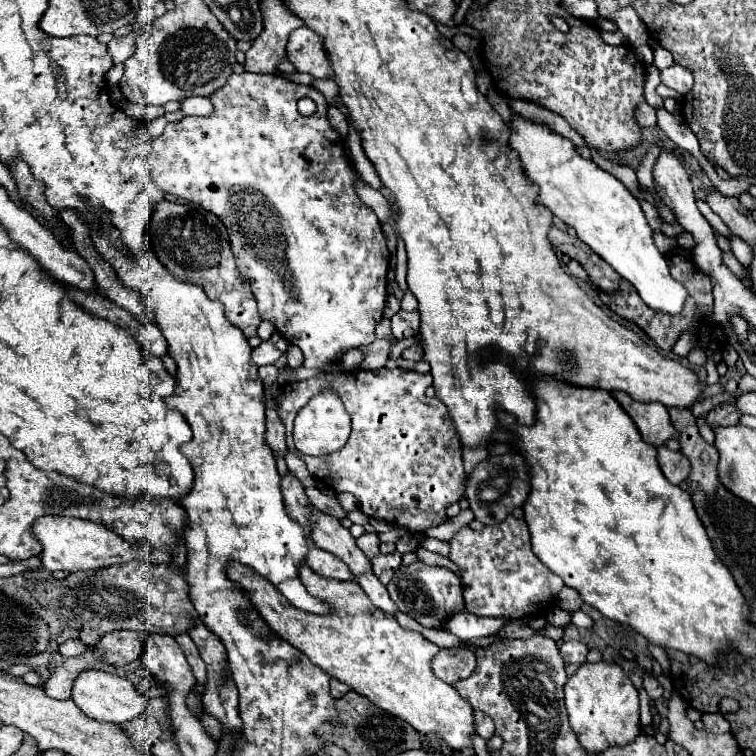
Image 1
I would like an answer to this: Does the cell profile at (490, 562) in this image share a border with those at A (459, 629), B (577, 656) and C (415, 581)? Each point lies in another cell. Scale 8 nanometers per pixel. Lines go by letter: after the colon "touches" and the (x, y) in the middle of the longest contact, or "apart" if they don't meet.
A: touches (487, 616)
B: apart
C: touches (462, 593)

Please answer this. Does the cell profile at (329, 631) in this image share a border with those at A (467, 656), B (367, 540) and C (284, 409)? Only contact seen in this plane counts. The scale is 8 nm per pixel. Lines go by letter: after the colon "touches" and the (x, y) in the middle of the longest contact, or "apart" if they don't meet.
A: touches (433, 672)
B: apart
C: apart

